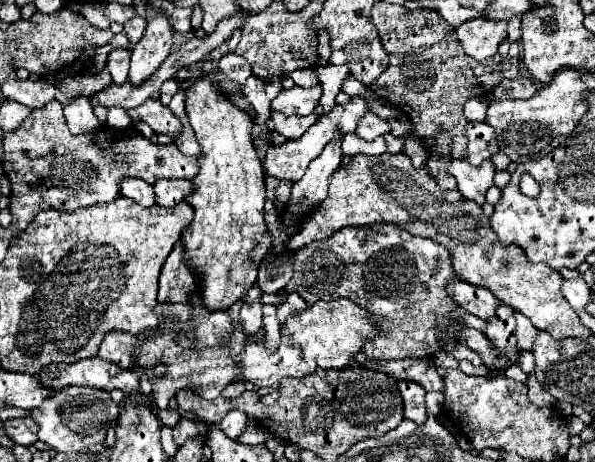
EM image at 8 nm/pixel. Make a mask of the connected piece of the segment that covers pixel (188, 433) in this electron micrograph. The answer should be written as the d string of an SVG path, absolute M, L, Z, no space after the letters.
M182 418L182 420L174 426L174 442L176 442L178 446L182 446L188 438L192 438L192 436L196 436L196 434L198 434L196 424L194 424L192 420L188 420L188 418Z

